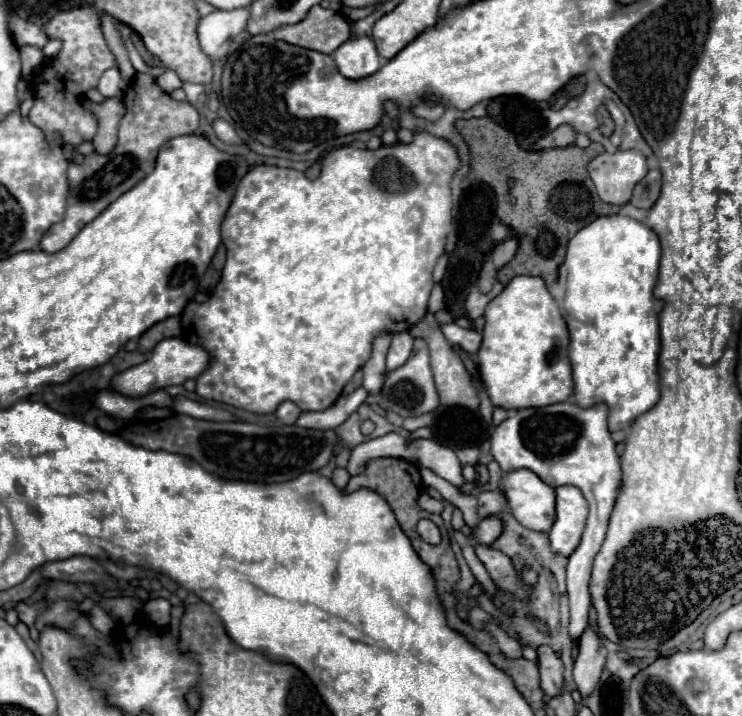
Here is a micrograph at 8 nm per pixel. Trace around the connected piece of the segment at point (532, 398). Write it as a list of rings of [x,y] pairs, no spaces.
[[[516,276],[484,310],[482,344],[474,354],[482,384],[494,406],[512,410],[550,406],[572,396],[568,328],[542,278]]]

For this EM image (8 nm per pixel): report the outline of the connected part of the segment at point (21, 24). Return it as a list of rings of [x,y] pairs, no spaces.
[[[12,14],[10,18],[10,30],[12,30],[12,36],[14,36],[14,42],[18,46],[36,46],[36,48],[44,48],[48,44],[48,34],[32,24],[32,22],[24,22],[22,18],[18,18],[16,14]]]

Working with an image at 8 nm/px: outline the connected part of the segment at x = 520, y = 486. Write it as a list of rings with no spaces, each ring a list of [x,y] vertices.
[[[520,468],[506,472],[500,478],[500,490],[514,518],[524,528],[546,532],[552,526],[552,514],[556,514],[554,488],[544,484],[532,470]]]

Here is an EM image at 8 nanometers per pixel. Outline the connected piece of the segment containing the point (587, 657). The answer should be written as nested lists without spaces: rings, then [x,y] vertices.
[[[590,628],[584,632],[584,638],[578,646],[578,656],[574,662],[574,682],[578,686],[578,692],[584,696],[590,696],[602,676],[606,662],[606,648],[600,644],[600,638]]]

